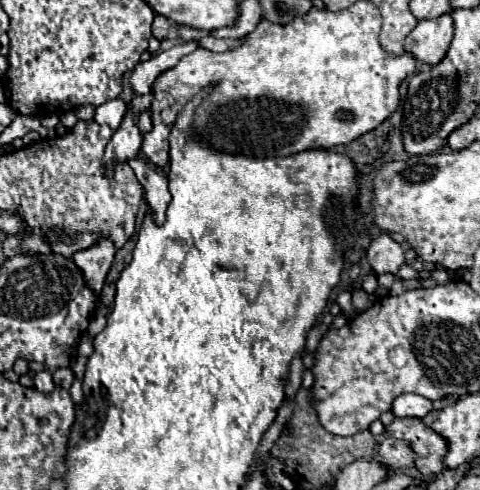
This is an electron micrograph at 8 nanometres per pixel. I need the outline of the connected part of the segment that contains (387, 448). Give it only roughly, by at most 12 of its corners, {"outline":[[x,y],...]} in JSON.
{"outline":[[386,437],[378,447],[390,469],[414,465],[408,441]]}

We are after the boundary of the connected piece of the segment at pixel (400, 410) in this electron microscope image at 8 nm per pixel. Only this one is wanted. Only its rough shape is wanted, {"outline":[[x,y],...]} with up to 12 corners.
{"outline":[[400,395],[392,413],[422,419],[434,403],[422,395]]}

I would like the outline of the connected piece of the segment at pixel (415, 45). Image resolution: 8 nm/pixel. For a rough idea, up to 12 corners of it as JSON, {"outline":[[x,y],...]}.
{"outline":[[450,15],[418,21],[404,49],[438,65],[452,41]]}

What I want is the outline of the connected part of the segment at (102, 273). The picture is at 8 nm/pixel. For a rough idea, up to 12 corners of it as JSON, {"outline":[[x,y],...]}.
{"outline":[[112,239],[72,255],[96,293],[114,261]]}

